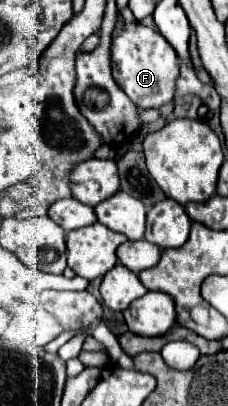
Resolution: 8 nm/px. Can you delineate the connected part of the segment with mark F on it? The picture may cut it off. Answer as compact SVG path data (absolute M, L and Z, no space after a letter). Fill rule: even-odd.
M138 20L124 22L120 34L112 38L110 54L114 80L138 108L160 108L174 98L176 78L180 76L180 62L176 50L170 46L168 40L164 40L160 32L150 26L144 26Z

